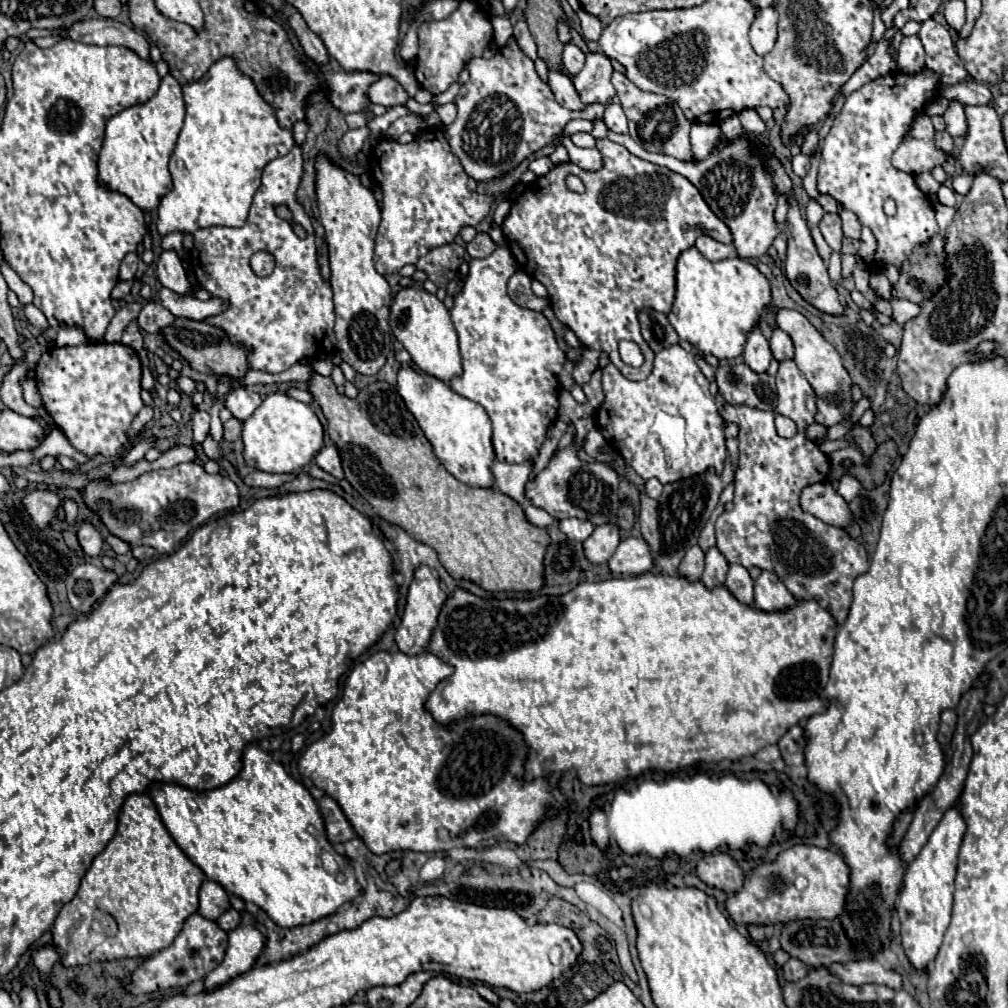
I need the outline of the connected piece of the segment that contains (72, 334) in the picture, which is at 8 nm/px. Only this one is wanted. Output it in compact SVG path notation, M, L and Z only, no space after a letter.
M60 327L58 339L56 339L56 345L58 347L82 345L82 343L86 343L86 335L80 329L76 329L76 327Z

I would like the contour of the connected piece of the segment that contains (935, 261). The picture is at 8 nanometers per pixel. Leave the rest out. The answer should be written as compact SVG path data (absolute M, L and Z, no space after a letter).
M936 235L932 241L928 241L928 245L916 249L908 265L904 265L898 285L892 287L892 297L910 299L920 305L932 297L936 289L940 289L946 277L948 271L944 265L944 237Z

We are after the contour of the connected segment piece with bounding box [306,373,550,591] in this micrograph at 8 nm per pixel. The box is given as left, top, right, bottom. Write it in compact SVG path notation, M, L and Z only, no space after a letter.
M312 373L306 381L308 393L320 405L328 419L328 435L336 443L346 481L378 509L382 519L398 525L416 541L432 547L440 563L454 579L470 579L486 591L538 591L544 585L542 559L548 547L548 533L530 525L522 507L496 489L474 489L450 475L434 457L432 447L420 431L414 415L406 409L396 387L386 381L374 381L358 391L356 399L338 393L330 377Z

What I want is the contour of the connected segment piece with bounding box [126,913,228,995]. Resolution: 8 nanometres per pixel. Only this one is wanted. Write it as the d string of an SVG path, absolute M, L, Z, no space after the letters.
M192 913L186 921L178 937L172 941L170 947L154 953L148 961L138 965L138 969L132 973L132 983L126 985L126 989L134 995L140 993L152 993L158 989L170 989L170 987L188 987L194 981L202 981L220 961L224 959L228 945L226 931L222 931L214 921L202 917L200 913Z

